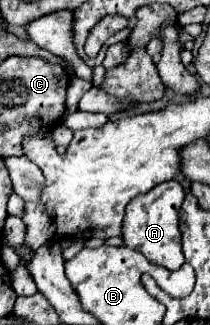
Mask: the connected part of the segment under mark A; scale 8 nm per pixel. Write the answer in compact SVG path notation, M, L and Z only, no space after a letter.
M171 180L155 186L151 192L129 202L121 232L123 246L139 250L155 266L177 270L185 262L181 252L181 236L179 236L179 208L183 204L183 198L185 198L183 186Z

